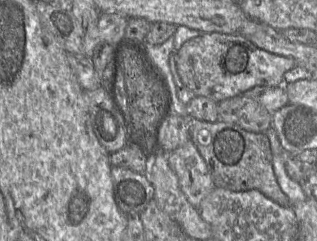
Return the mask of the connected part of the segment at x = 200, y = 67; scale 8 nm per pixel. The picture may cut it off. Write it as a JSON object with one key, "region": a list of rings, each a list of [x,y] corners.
{"region":[[[202,33],[186,41],[176,53],[175,62],[187,89],[218,103],[257,86],[282,86],[284,74],[297,66],[293,58],[260,49],[241,34],[222,33]]]}

